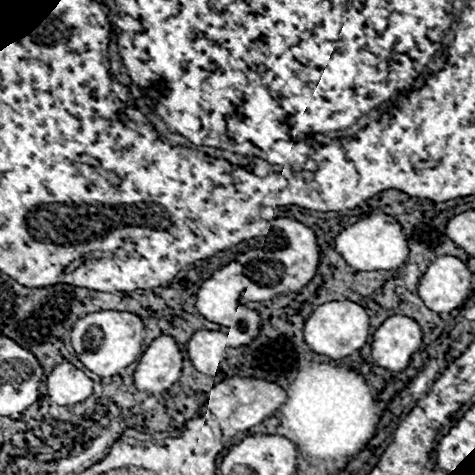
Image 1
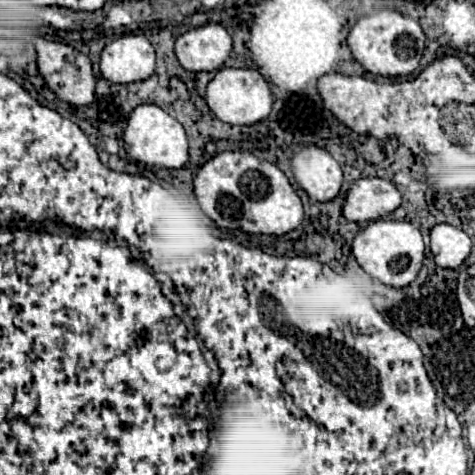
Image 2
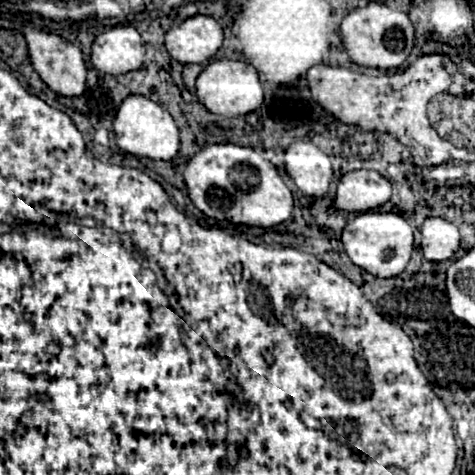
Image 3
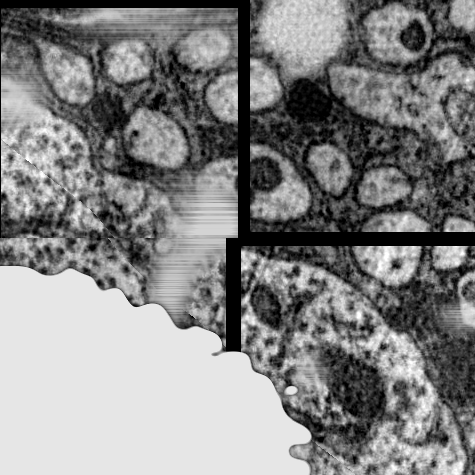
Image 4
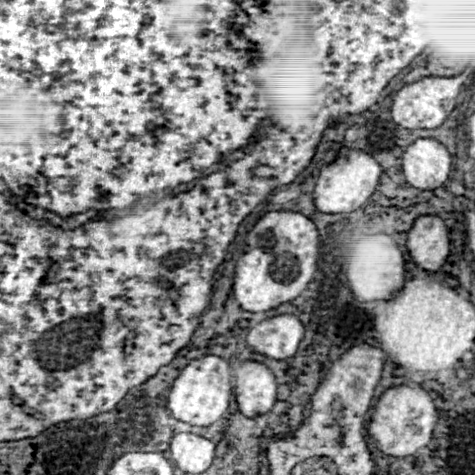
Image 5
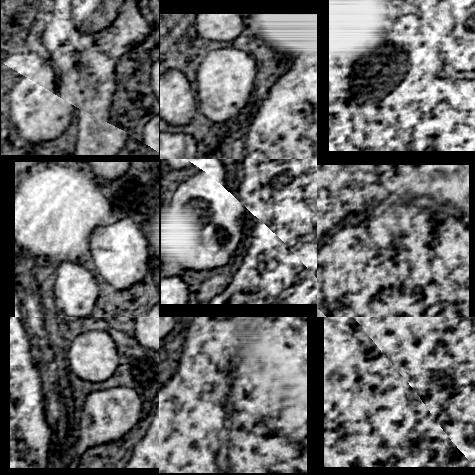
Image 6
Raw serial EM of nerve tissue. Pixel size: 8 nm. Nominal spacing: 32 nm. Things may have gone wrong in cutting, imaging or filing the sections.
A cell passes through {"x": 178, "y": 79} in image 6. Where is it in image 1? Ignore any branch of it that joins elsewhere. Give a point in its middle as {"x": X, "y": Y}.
{"x": 160, "y": 364}

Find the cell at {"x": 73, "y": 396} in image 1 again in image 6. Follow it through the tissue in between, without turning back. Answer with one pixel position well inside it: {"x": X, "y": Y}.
{"x": 218, "y": 21}

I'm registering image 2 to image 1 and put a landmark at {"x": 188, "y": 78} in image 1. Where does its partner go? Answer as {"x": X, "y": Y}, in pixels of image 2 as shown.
{"x": 157, "y": 398}

